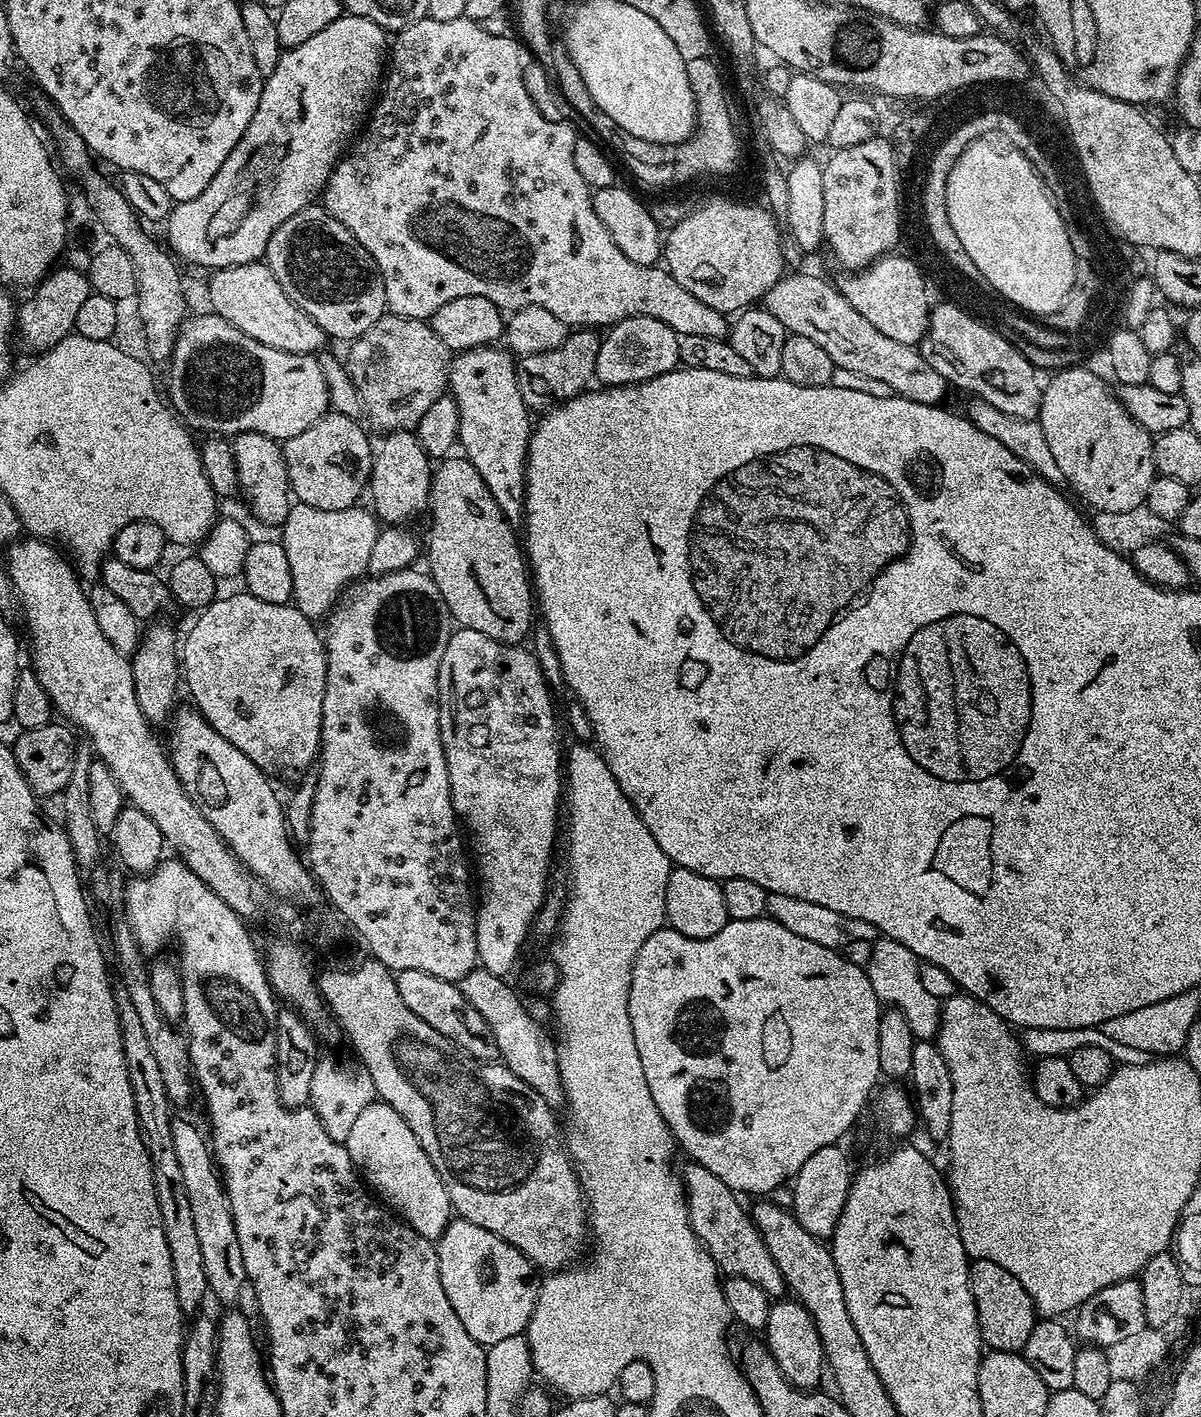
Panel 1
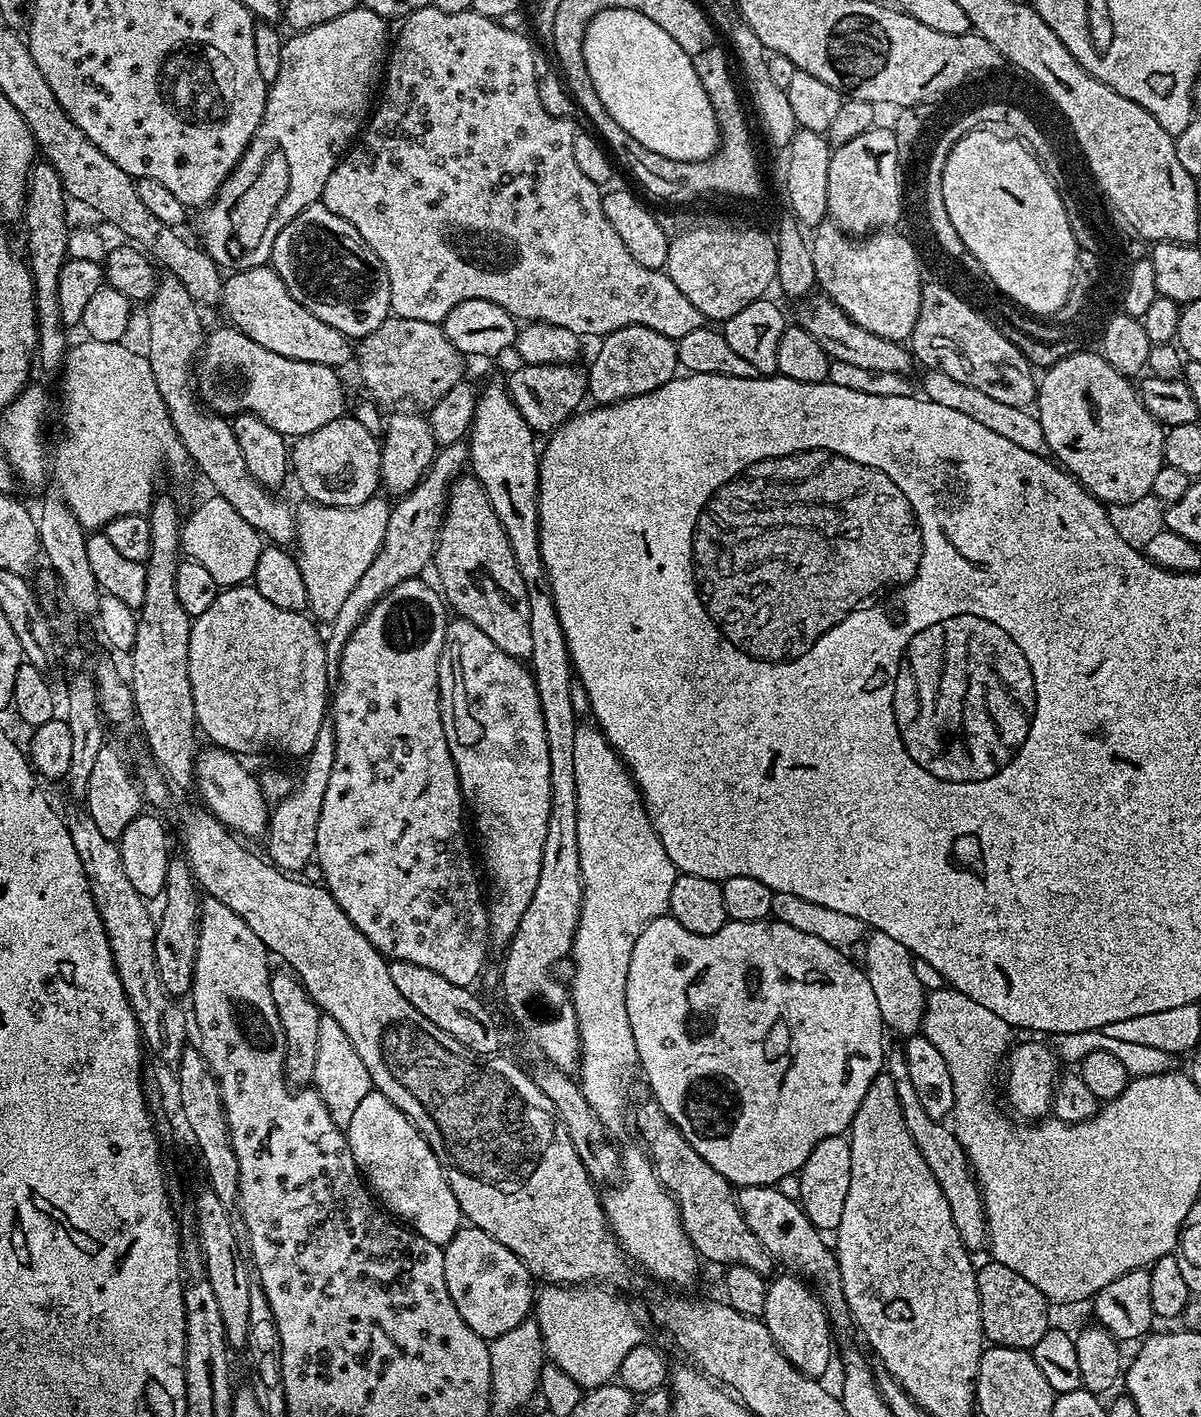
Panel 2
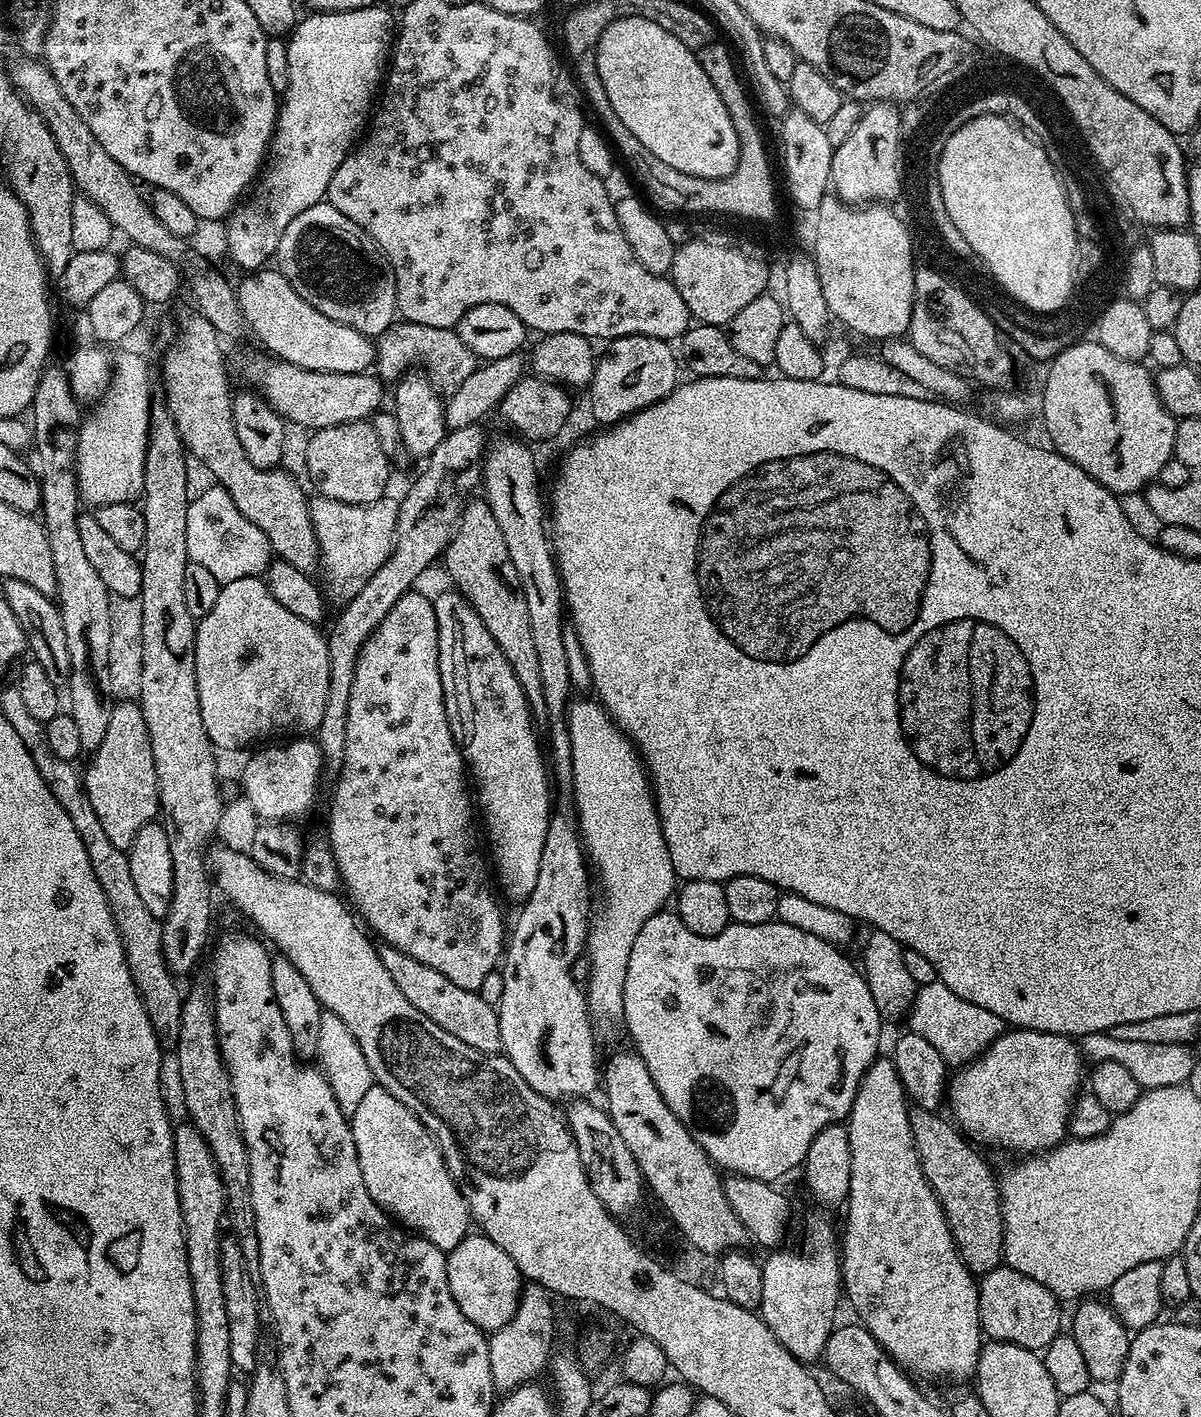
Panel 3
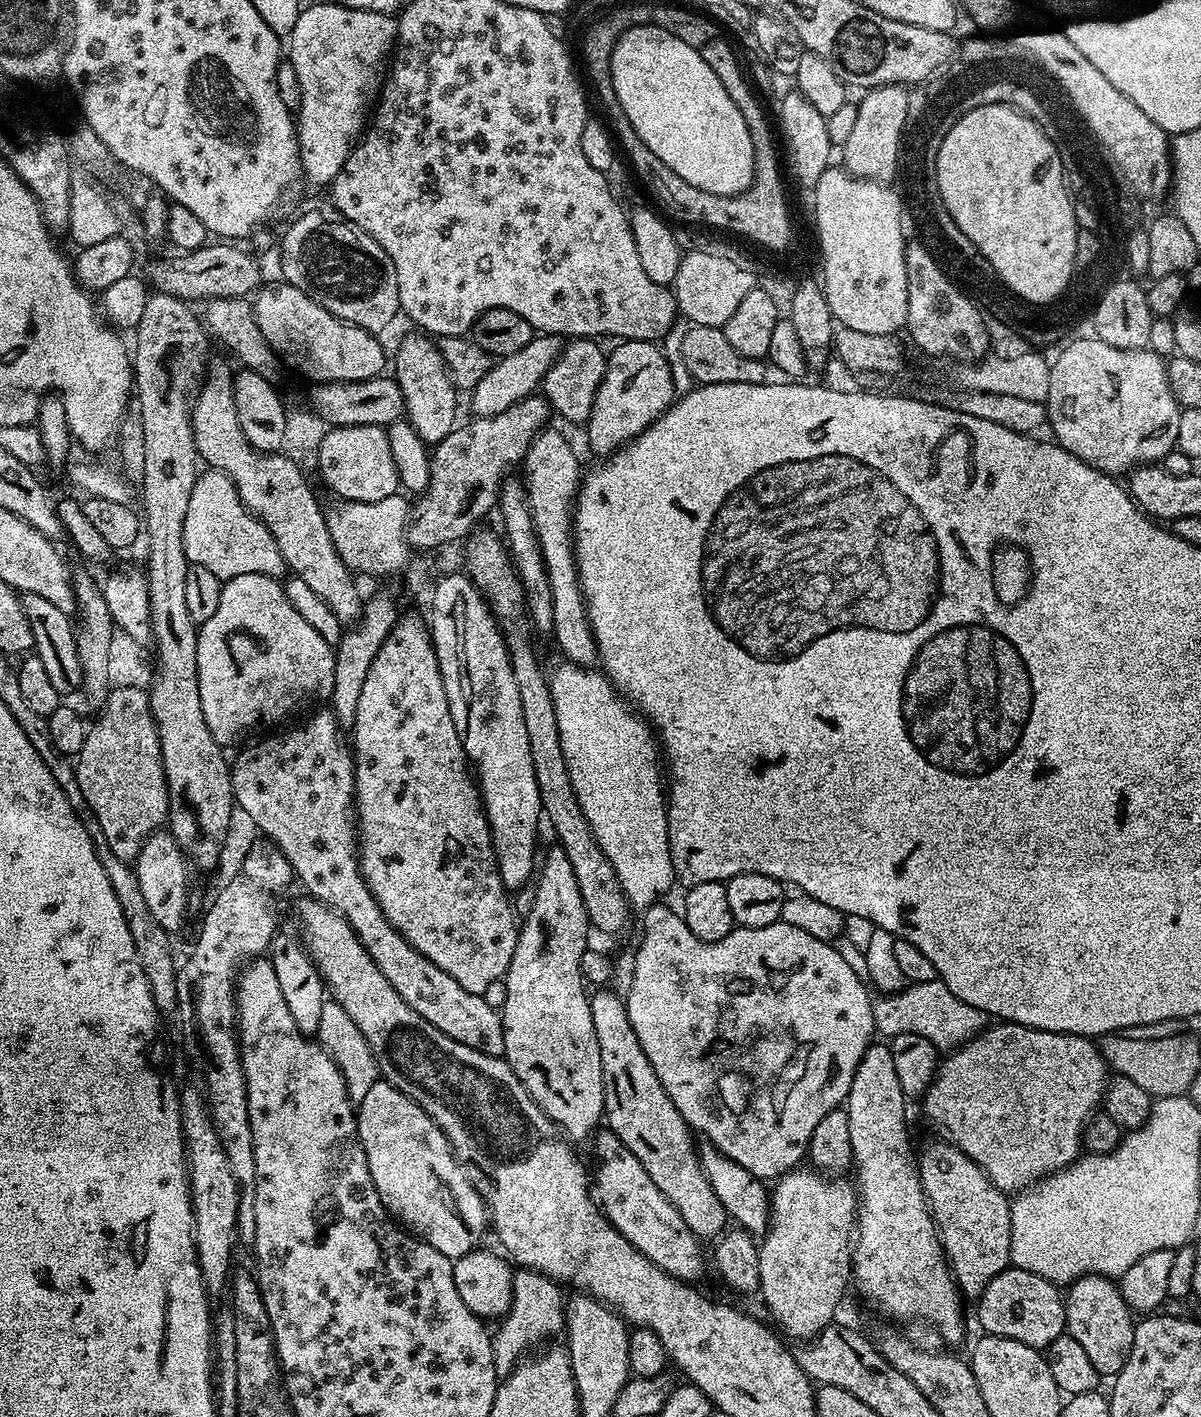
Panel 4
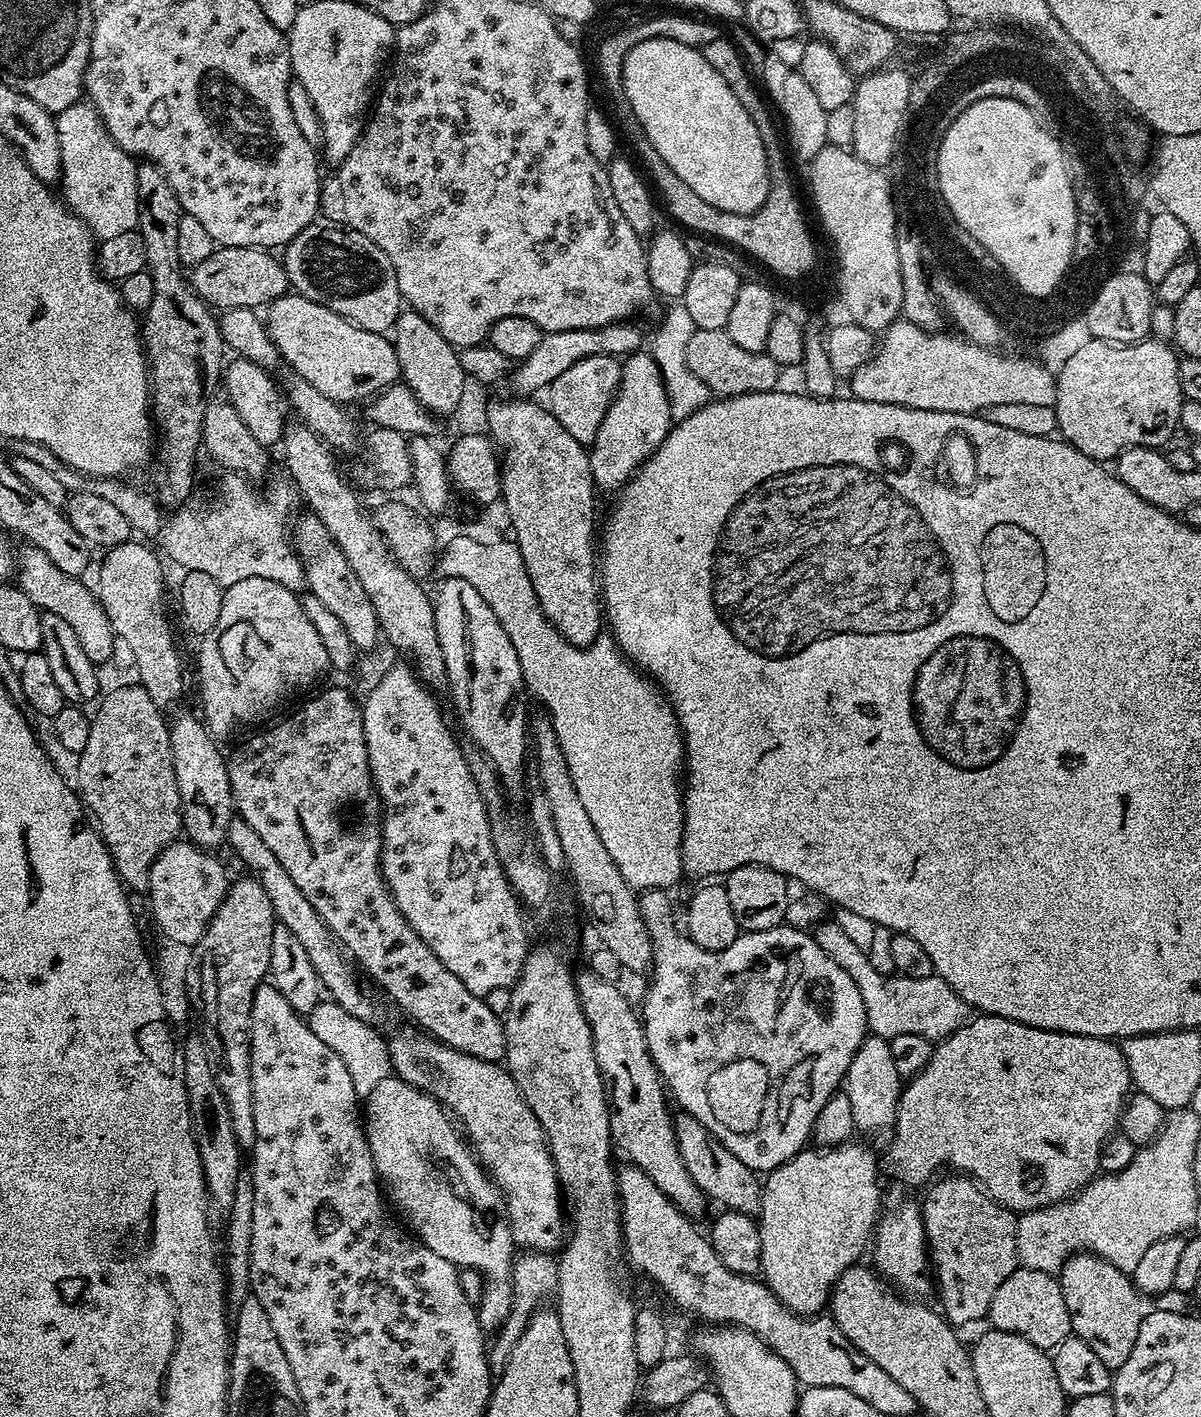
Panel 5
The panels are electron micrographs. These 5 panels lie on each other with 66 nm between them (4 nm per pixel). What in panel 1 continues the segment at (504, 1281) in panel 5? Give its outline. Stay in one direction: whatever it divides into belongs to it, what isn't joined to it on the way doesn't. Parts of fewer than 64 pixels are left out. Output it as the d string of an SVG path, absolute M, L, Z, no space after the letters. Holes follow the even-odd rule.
M383 1102L368 1104L362 1110L362 1114L355 1119L346 1147L352 1159L353 1168L366 1181L367 1187L395 1215L428 1240L435 1242L440 1239L441 1234L446 1230L448 1221L453 1219L452 1203L446 1194L444 1179L438 1174L438 1170L434 1170L430 1158L426 1158L426 1150L422 1150L418 1138L414 1138L414 1130L410 1130L410 1126L406 1126L406 1122L400 1117L398 1110L394 1110L389 1104Z

